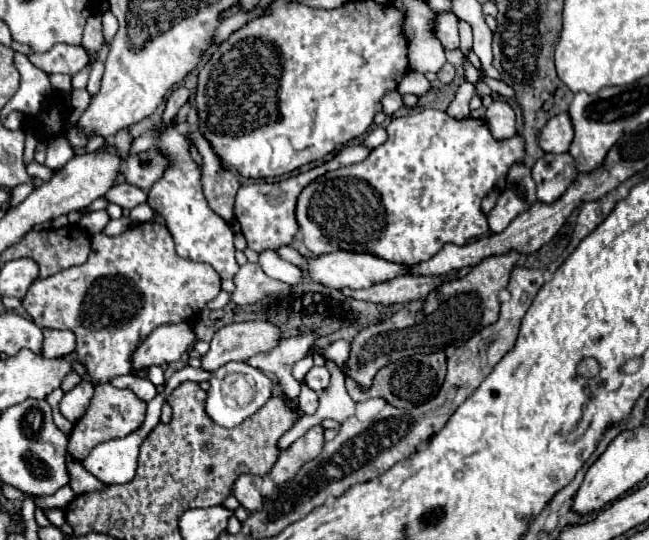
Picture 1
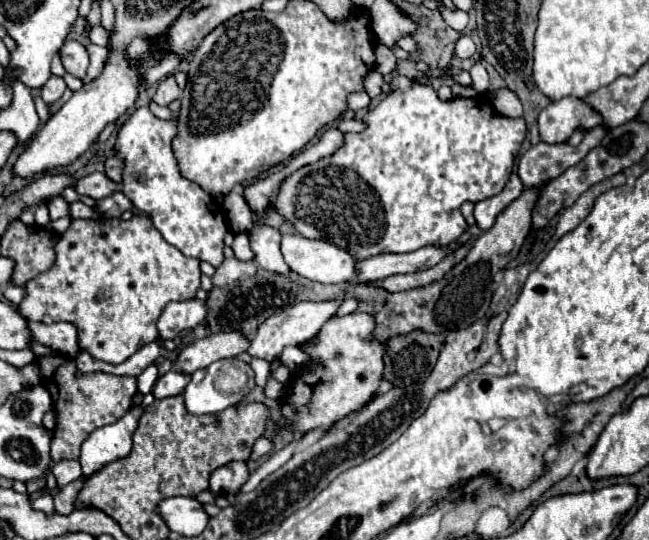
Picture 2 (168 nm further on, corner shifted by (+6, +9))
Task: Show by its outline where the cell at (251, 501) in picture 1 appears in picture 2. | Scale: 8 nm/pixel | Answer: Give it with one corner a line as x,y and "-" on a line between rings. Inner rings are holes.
231,461
219,469
215,469
215,473
211,473
211,481
209,481
209,489
215,495
229,495
233,497
239,487
249,479
249,471
247,465
243,461

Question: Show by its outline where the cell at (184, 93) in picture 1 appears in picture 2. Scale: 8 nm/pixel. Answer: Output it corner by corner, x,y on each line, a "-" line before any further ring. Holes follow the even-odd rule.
169,75
169,77
165,77
165,79
159,83
159,87
157,87
157,93
155,93
153,101
155,101
155,103
159,103
159,105
169,105
171,101
179,99
179,95
181,95
181,89
177,87
175,77
173,77
173,75

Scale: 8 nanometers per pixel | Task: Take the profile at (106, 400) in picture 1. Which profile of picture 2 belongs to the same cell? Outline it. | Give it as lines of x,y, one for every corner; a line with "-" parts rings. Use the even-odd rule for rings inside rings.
53,353
35,359
41,371
41,385
55,381
57,393
53,393
53,411
57,415
57,425
51,439
51,459
57,463
61,459
79,459
81,443
97,427
115,423
133,405
133,395
137,393
137,379
107,373
79,373
73,357
63,357
63,353

